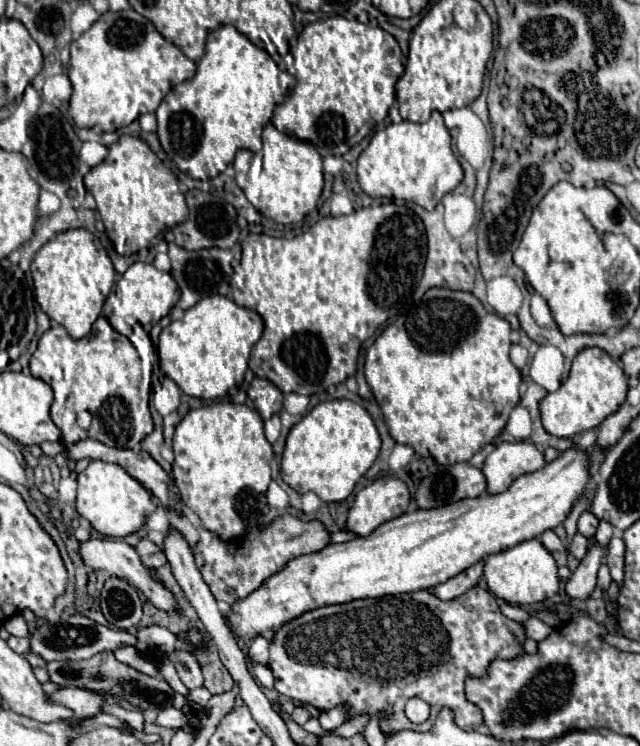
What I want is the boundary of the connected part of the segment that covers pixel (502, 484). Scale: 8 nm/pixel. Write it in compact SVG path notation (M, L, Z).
M529 441L515 443L499 443L483 465L483 475L487 477L487 491L501 493L505 491L517 477L525 473L533 473L545 467L543 449Z

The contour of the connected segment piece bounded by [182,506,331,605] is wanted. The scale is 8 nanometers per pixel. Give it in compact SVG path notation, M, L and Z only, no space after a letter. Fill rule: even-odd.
M184 506L183 514L196 527L200 540L193 547L197 569L203 575L203 581L209 585L215 599L227 601L233 605L239 599L245 599L249 593L257 591L271 575L281 571L291 559L301 555L311 555L321 551L331 543L331 535L321 521L301 521L289 513L275 517L269 527L251 533L241 541L223 541L217 535L206 530L191 509Z

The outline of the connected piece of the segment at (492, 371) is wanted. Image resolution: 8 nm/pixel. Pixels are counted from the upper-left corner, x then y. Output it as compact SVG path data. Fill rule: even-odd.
M433 287L423 295L415 313L401 315L367 349L365 377L383 411L389 433L397 443L411 445L421 457L427 453L441 465L469 461L479 449L493 443L503 431L511 409L521 399L521 373L509 359L511 327L503 317L489 313L467 291Z

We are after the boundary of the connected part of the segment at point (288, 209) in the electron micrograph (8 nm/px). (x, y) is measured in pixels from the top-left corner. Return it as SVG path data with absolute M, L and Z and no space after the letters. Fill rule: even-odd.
M273 123L263 129L262 155L241 149L235 157L235 181L241 187L248 201L261 215L277 223L297 223L311 213L323 191L323 167L321 155L311 143L301 143L287 133L281 133Z

